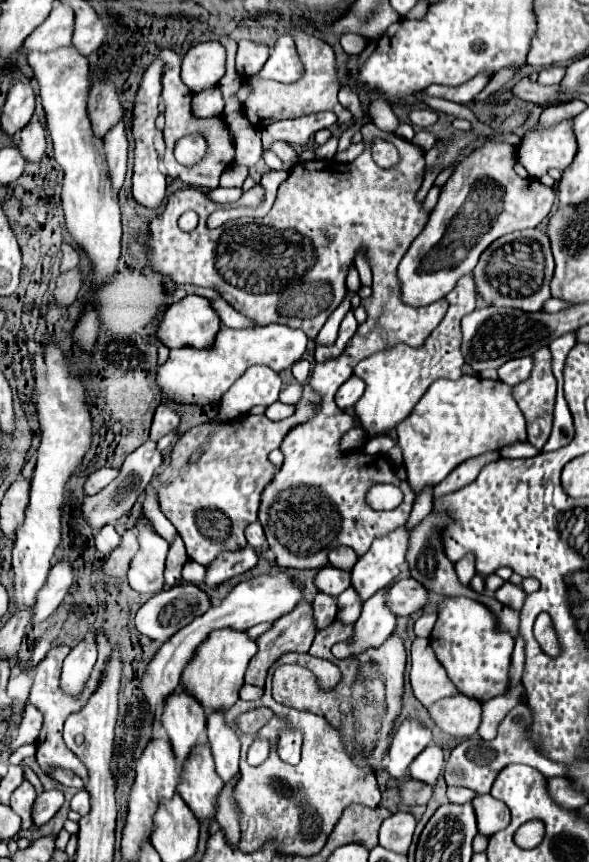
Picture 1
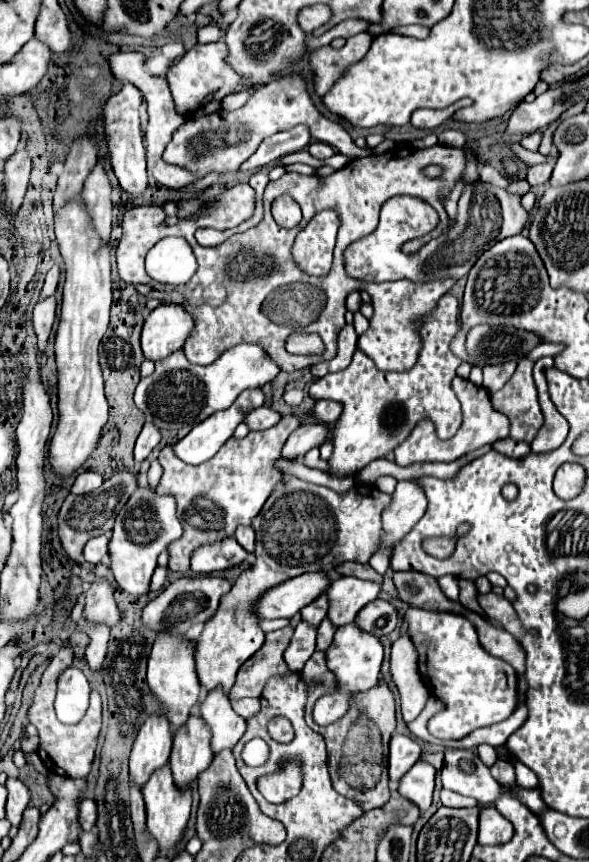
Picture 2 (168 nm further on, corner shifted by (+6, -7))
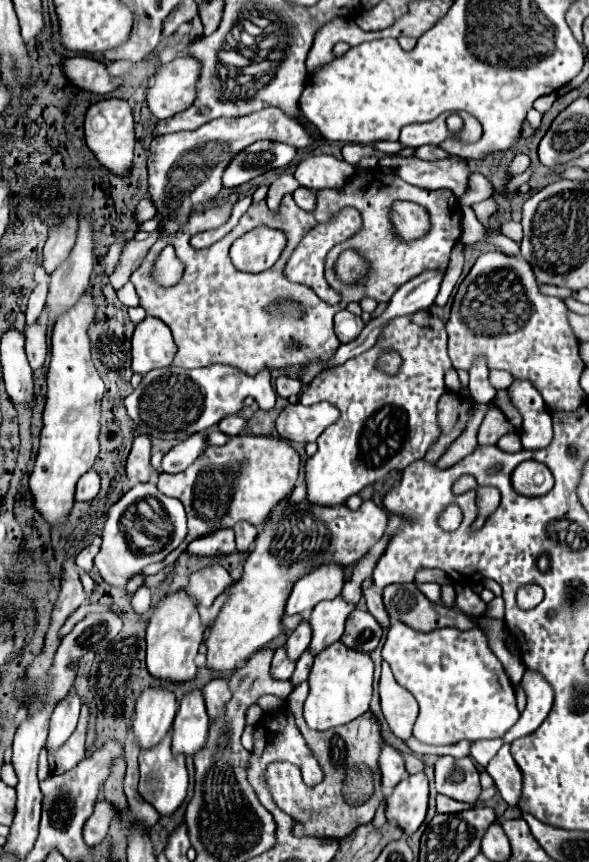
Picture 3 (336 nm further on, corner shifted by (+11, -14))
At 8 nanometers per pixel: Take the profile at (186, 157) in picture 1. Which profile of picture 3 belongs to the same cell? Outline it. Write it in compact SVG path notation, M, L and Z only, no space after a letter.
M272 106L248 116L216 118L194 132L172 132L156 136L150 144L154 158L148 162L148 192L158 208L158 214L164 214L162 218L166 218L164 232L176 232L196 204L212 200L222 190L222 174L224 168L232 162L232 156L258 140L284 142L296 148L308 148L314 144L314 138L306 132L300 120Z

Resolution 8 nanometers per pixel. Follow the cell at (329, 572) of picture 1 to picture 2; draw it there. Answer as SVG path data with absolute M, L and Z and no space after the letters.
M321 595L317 601L301 609L301 621L309 623L311 627L319 627L325 617L327 617L327 597L325 595Z

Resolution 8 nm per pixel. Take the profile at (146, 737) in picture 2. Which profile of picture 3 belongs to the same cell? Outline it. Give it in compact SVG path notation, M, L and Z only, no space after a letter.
M148 688L140 694L136 702L136 714L132 720L132 730L140 750L152 748L164 740L170 732L178 702L172 692L162 688Z

